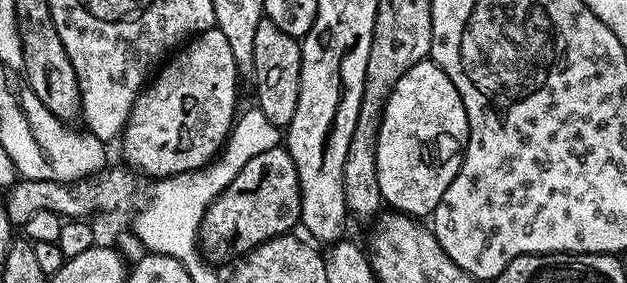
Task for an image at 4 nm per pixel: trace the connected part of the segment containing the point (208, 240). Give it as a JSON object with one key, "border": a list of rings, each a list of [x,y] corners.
{"border":[[[286,147],[261,151],[237,171],[237,179],[218,193],[205,211],[199,228],[199,247],[206,260],[223,267],[226,261],[242,258],[262,241],[288,236],[294,230],[291,228],[300,224],[300,215],[301,187],[289,151]]]}

